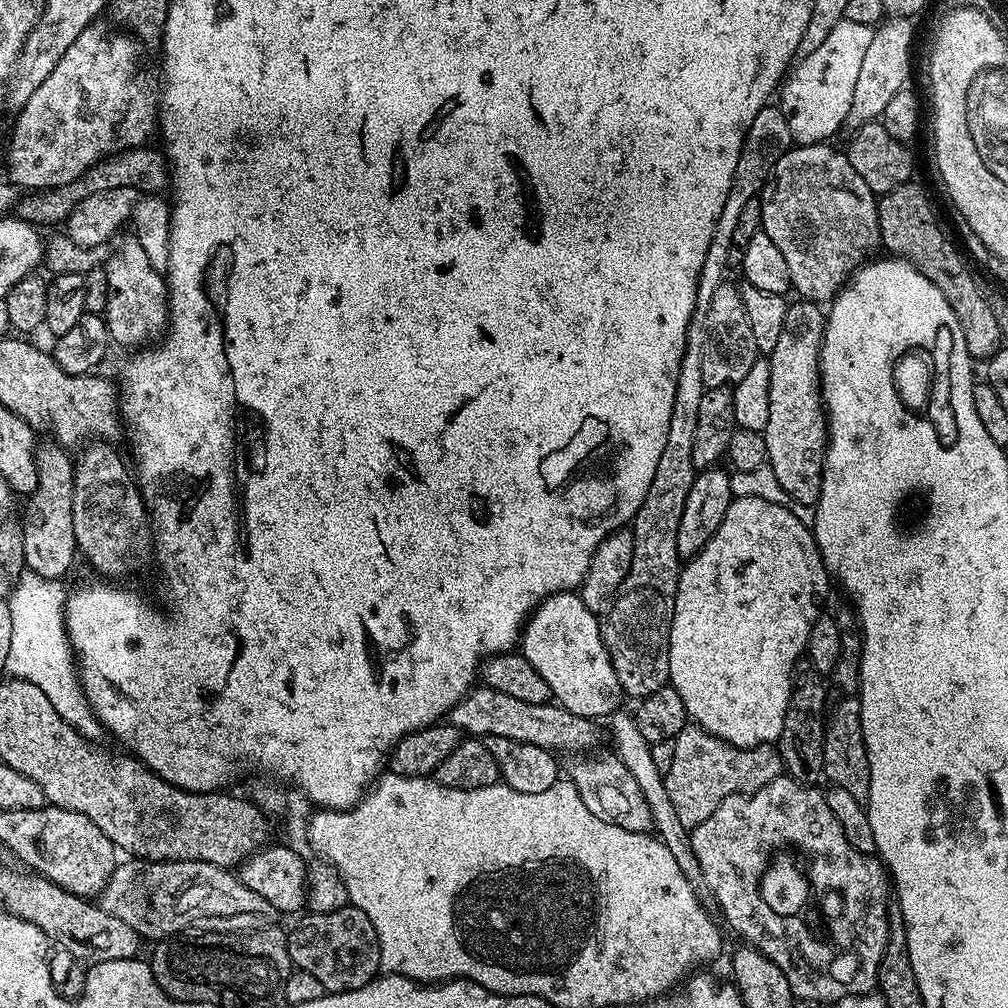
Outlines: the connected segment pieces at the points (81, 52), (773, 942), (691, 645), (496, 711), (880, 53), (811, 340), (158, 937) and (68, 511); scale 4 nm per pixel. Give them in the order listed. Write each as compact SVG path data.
M104 22L86 26L74 38L70 50L62 54L62 62L50 70L50 78L30 94L30 102L19 109L16 129L8 144L7 179L20 190L47 190L66 186L94 165L110 156L117 156L131 148L143 148L158 128L158 84L140 61L137 37L115 27L107 28Z
M787 774L775 776L769 784L762 786L758 790L754 790L753 792L739 792L738 794L734 794L730 798L723 800L723 802L718 806L718 810L714 810L714 814L710 814L710 818L706 818L706 822L702 822L696 828L691 829L690 835L692 837L692 849L700 863L700 874L703 883L708 883L708 888L716 898L716 902L720 906L721 912L724 914L725 918L728 919L729 926L732 927L742 939L744 939L741 941L747 942L751 947L759 949L762 954L766 954L770 958L770 962L774 962L778 966L778 970L782 970L782 974L786 974L786 978L792 987L793 997L795 997L797 1001L825 1000L825 1002L831 1002L833 1000L841 1000L847 996L862 996L871 993L873 989L877 987L878 977L880 974L880 963L882 962L884 951L888 945L888 910L890 907L890 901L887 900L887 896L890 896L890 877L883 863L881 863L875 855L867 852L860 852L854 846L850 846L846 834L842 834L842 826L838 826L838 818L834 818L834 810L830 810L830 806L824 797L824 792L821 791L819 787L810 784L801 784L799 780L794 780Z
M737 495L733 498L722 518L722 526L718 526L718 530L714 530L714 536L706 542L706 546L698 549L695 556L690 557L681 567L674 598L668 678L670 687L678 694L678 698L682 698L693 725L705 728L707 732L734 745L735 748L759 748L761 744L775 745L779 741L786 722L788 703L792 697L794 673L808 647L810 630L825 611L824 599L828 596L828 583L830 584L830 577L827 568L824 567L824 559L820 556L811 527L805 521L803 524L786 505L779 504L776 500L767 500L764 496Z
M487 686L473 687L468 695L461 698L451 710L450 723L459 728L461 733L472 738L497 736L542 746L549 750L565 748L568 752L577 751L576 753L591 749L588 747L596 740L597 727L593 721L578 714L570 714L570 710L560 707L555 702L518 702L518 698L510 698L510 694L502 694L502 690L494 690Z
M906 18L885 19L875 29L871 45L863 57L858 82L855 83L854 98L846 121L849 129L855 130L863 124L879 121L884 115L890 98L894 98L894 94L898 94L898 90L902 90L909 83L914 38L906 38L906 34L914 34L914 32L906 32Z
M812 302L789 303L786 322L778 337L778 346L770 354L770 422L762 433L768 451L767 467L772 468L776 484L788 496L800 504L815 505L820 496L820 475L824 469L824 450L828 443L828 421L824 401L820 395L820 341L824 339L823 311L819 312Z
M193 860L125 861L117 863L98 903L106 914L122 918L145 941L159 942L191 932L249 932L275 925L279 919L277 909L244 885L235 871Z
M55 442L41 443L36 449L36 465L38 466L38 486L32 491L32 495L27 497L28 504L28 521L23 521L22 527L24 530L24 563L29 573L33 572L36 576L41 576L42 579L48 580L44 582L56 582L59 576L64 576L68 572L68 567L72 564L72 559L77 559L78 549L76 539L74 538L74 462L65 449L61 448Z

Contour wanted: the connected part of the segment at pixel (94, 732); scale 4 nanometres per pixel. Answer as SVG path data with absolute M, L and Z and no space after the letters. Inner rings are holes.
M56 586L45 588L48 588L44 592L45 612L40 608L32 608L29 612L13 611L10 654L3 671L17 680L34 682L34 686L38 686L42 694L50 698L50 706L62 714L67 724L74 726L89 741L99 741L96 739L102 733L102 725L100 719L92 713L90 702L80 685L80 673L76 667L72 643L64 631L64 608L60 604L60 592Z

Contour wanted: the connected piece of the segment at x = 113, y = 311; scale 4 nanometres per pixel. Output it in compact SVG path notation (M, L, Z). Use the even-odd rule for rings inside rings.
M129 238L121 248L117 247L103 267L110 286L106 310L102 313L108 322L109 337L131 350L155 345L168 327L168 286L165 277L150 266L146 250L142 250L139 240L135 238Z

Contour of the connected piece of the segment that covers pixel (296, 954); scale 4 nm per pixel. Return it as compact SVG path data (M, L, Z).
M345 906L329 912L305 915L287 933L288 949L293 965L314 975L325 993L344 993L361 989L377 977L380 969L380 947L374 924L362 910Z

